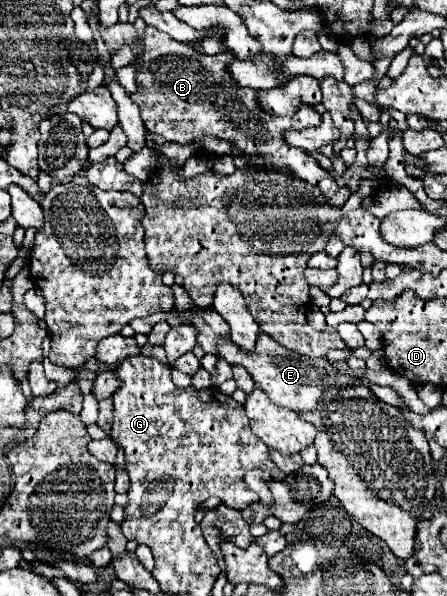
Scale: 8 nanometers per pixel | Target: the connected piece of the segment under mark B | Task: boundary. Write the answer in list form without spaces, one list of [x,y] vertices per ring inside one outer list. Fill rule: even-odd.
[[[120,21],[114,27],[110,27],[108,31],[100,31],[100,33],[102,33],[102,39],[110,47],[112,53],[116,53],[122,45],[130,45],[132,49],[142,47],[142,51],[136,53],[136,61],[130,63],[132,67],[136,67],[136,83],[138,83],[138,91],[132,93],[130,99],[138,103],[140,113],[142,113],[142,121],[150,133],[156,133],[156,135],[164,137],[166,141],[180,143],[180,145],[196,143],[196,139],[200,139],[200,137],[228,139],[234,147],[240,147],[240,153],[232,155],[238,171],[252,175],[252,173],[264,169],[264,171],[276,171],[282,175],[292,175],[292,177],[304,179],[310,185],[316,185],[322,191],[322,195],[326,197],[326,203],[332,205],[334,209],[340,209],[346,203],[346,199],[352,193],[350,187],[346,187],[346,185],[338,187],[338,183],[332,179],[332,175],[326,169],[322,169],[310,153],[306,153],[304,149],[298,149],[298,147],[290,147],[284,139],[284,133],[288,133],[288,131],[302,131],[308,127],[318,127],[322,123],[322,115],[314,109],[314,105],[302,103],[292,117],[276,117],[276,115],[266,113],[258,103],[258,89],[236,85],[236,81],[230,73],[230,65],[236,61],[232,51],[224,51],[218,55],[204,55],[186,43],[176,43],[176,41],[168,39],[168,35],[158,31],[156,27],[146,27],[144,37],[140,39],[134,25],[120,23]],[[250,159],[260,159],[266,163],[266,167],[250,165]]]

